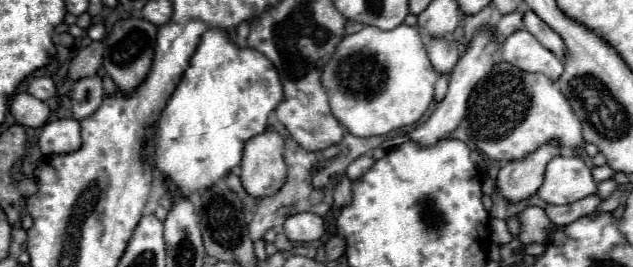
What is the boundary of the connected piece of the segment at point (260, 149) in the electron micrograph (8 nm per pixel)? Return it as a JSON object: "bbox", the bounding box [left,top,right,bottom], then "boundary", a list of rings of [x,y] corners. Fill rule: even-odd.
{"bbox":[241,131,287,199],"boundary":[[[265,131],[245,145],[241,161],[241,181],[247,195],[255,199],[269,197],[281,189],[287,177],[283,161],[283,137],[275,131]]]}

